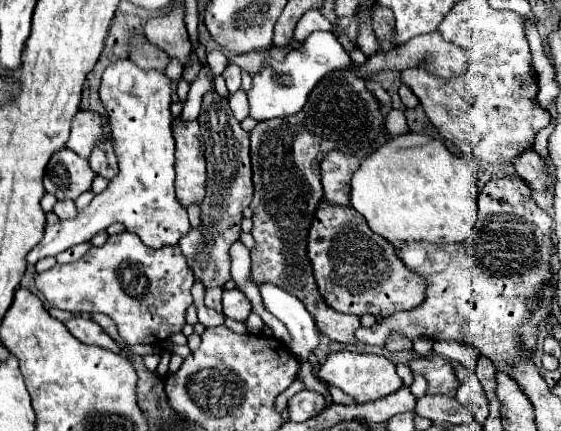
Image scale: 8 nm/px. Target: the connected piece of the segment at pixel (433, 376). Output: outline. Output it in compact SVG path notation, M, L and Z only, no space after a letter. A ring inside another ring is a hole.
M429 356L429 358L413 358L409 362L409 368L413 374L421 374L427 380L427 392L425 394L445 394L445 396L457 396L459 380L455 376L455 370L451 364L441 356Z

